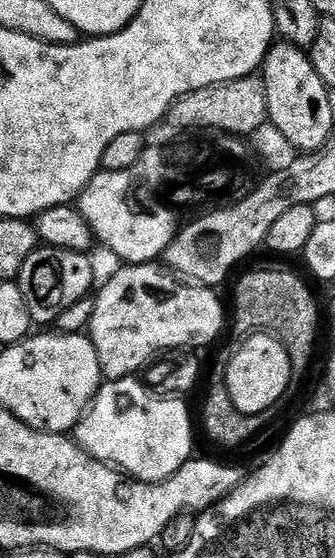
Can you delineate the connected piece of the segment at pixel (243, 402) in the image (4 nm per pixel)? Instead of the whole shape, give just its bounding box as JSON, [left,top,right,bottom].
[223,333,291,417]

